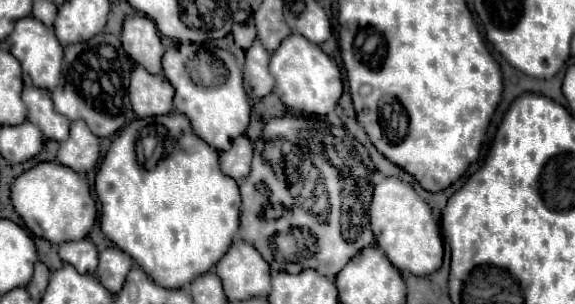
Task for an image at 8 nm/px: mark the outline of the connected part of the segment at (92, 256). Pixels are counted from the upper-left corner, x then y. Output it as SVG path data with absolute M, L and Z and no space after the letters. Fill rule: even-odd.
M91 239L63 243L59 257L65 263L73 263L73 267L77 267L81 273L93 275L97 269L97 247L91 243Z

